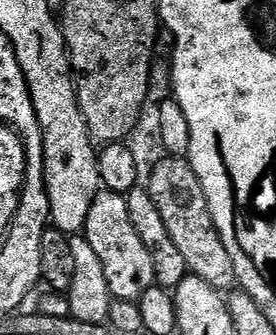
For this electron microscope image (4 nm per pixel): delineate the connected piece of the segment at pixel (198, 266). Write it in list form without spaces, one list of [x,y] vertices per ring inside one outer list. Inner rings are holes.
[[[154,166],[152,170],[155,179],[147,179],[147,190],[151,193],[155,205],[159,205],[159,213],[163,213],[167,233],[171,233],[171,241],[175,241],[179,253],[183,253],[183,261],[189,266],[190,272],[207,281],[207,285],[219,292],[228,292],[235,283],[231,256],[220,240],[217,219],[210,214],[196,173],[191,172],[189,179],[157,179],[158,167]]]

